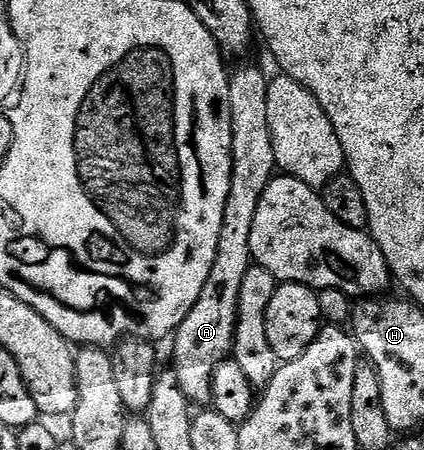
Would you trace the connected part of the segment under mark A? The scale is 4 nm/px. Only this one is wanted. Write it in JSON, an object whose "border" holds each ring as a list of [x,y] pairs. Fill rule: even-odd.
{"border":[[[242,66],[233,71],[229,84],[229,111],[232,115],[233,168],[228,188],[228,200],[224,204],[224,224],[220,224],[220,244],[216,248],[216,260],[200,300],[184,316],[172,335],[174,342],[173,369],[177,371],[179,388],[191,404],[210,402],[212,376],[221,362],[231,357],[234,334],[238,324],[238,301],[245,274],[252,259],[249,240],[252,222],[260,205],[260,198],[276,177],[275,149],[272,147],[271,126],[268,124],[269,77],[256,66]]]}

